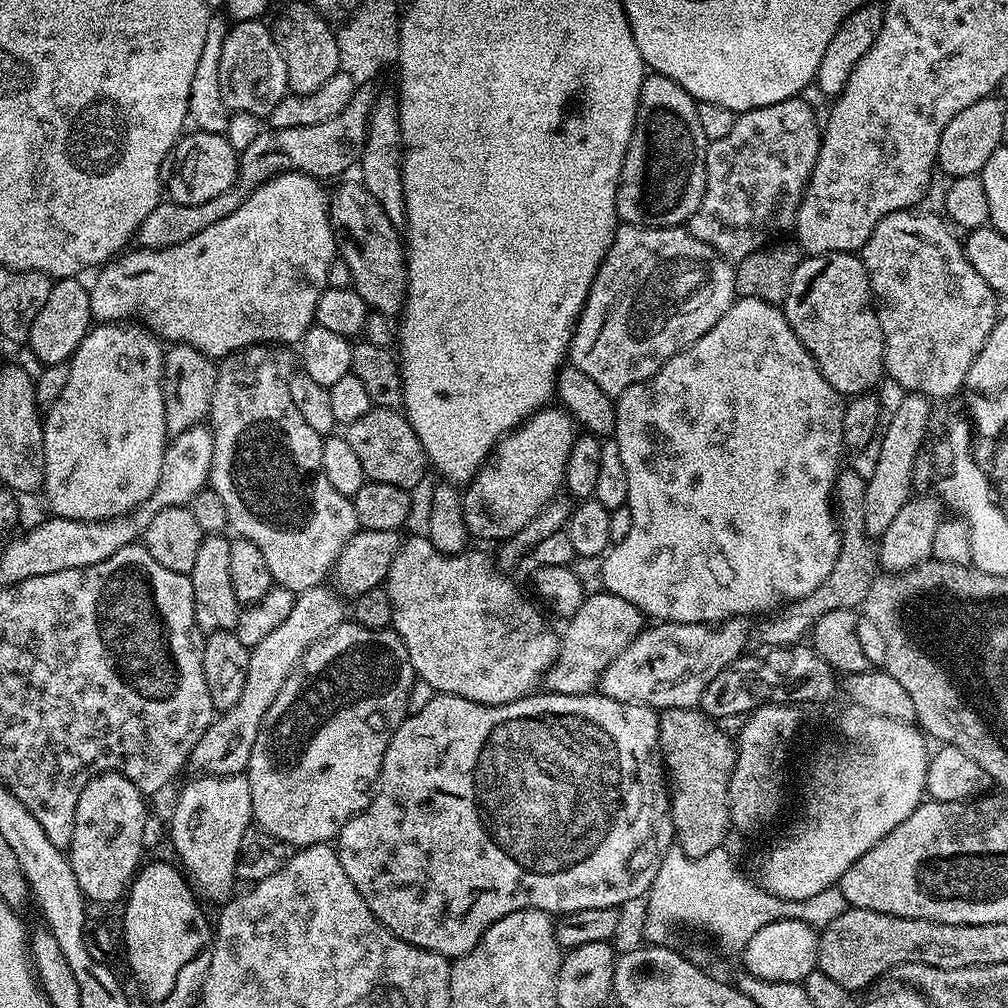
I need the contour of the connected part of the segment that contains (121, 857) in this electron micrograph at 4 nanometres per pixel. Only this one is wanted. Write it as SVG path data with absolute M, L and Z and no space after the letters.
M103 772L98 774L78 794L78 802L74 806L74 826L72 827L72 846L66 855L74 870L74 878L78 878L78 886L82 890L85 901L96 904L112 904L127 893L138 869L141 867L140 855L146 852L144 847L144 812L145 793L130 782L120 772Z

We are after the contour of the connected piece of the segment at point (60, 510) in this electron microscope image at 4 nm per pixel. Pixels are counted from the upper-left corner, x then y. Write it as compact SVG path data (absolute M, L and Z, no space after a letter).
M100 322L89 328L78 350L67 361L68 377L66 386L62 386L62 394L47 409L43 417L44 425L44 486L42 496L48 499L51 515L75 520L109 520L132 512L154 494L154 486L158 486L158 478L162 478L162 458L170 439L166 430L166 406L164 405L164 354L165 345L161 343L155 332L132 322Z

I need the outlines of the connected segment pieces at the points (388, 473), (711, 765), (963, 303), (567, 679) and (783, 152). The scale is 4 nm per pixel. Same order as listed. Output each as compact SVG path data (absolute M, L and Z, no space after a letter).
M373 406L369 412L362 414L362 418L358 418L358 422L347 425L346 435L351 448L356 451L358 459L362 462L362 470L368 480L390 482L390 486L409 490L416 490L416 487L423 482L424 468L429 467L428 457L424 455L422 442L418 442L418 434L414 434L414 428L410 426L408 417L404 415L403 411Z
M696 708L663 709L658 715L658 738L668 785L668 803L672 805L674 844L682 854L697 860L721 847L730 833L732 819L728 809L728 783L736 765L736 746L733 737L719 729L717 721Z
M920 210L890 214L874 226L874 234L870 234L858 253L864 262L876 317L882 326L887 379L901 384L905 393L929 398L952 396L965 387L966 374L970 374L978 350L986 346L986 338L990 338L990 330L994 330L998 319L996 292L986 286L982 274L970 266L963 243L956 241L957 233L937 216L923 216Z
M599 590L585 595L579 610L567 621L568 629L562 632L560 652L556 655L556 663L544 673L542 684L549 692L566 694L567 696L589 695L599 685L600 675L626 648L628 643L643 632L646 617L626 598L618 598L618 594L607 590Z
M800 96L739 113L729 132L708 145L706 186L698 210L686 221L688 232L729 262L738 262L783 237L780 235L796 223L796 211L818 158L821 135L821 121L816 121L815 110Z

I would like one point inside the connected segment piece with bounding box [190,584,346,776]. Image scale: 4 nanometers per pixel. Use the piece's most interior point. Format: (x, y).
(224, 750)

